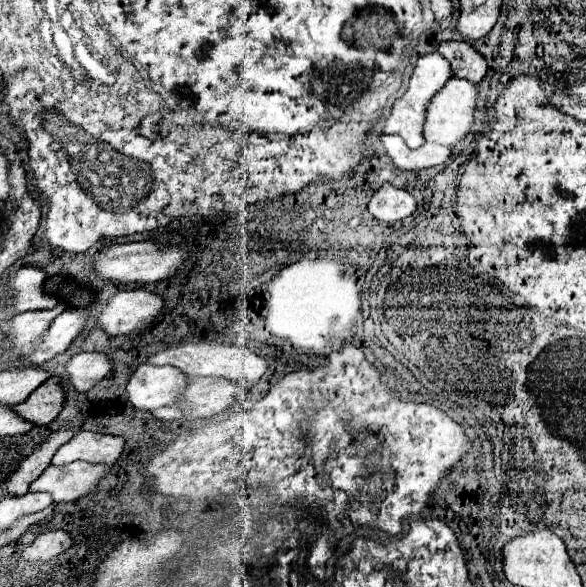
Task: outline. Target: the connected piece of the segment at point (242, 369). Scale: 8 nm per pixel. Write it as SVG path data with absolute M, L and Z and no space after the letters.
M199 342L199 344L181 344L177 348L167 348L155 356L151 356L147 362L163 366L163 364L171 364L177 366L181 372L185 372L189 378L197 378L197 376L221 376L233 382L241 382L241 380L259 380L265 372L267 372L267 360L259 354L255 354L253 350L249 350L247 346L227 346L227 344L207 344L207 342Z

